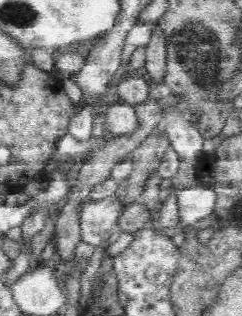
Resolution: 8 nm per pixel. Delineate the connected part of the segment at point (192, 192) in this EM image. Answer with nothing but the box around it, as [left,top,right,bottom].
[176,184,217,231]

